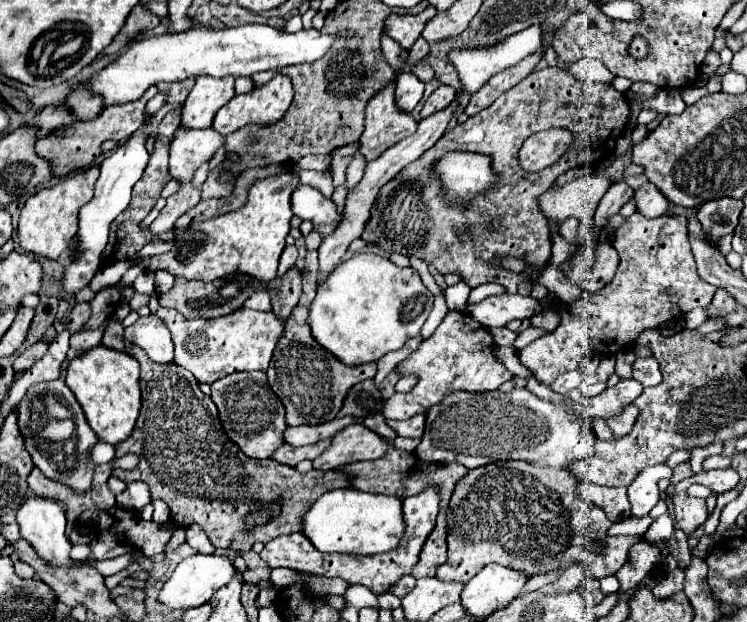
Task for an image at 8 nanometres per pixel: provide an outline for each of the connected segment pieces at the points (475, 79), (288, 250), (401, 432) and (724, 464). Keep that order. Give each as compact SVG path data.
M530 26L518 34L512 34L508 36L504 42L496 44L496 46L490 46L490 48L474 48L474 50L458 50L458 52L452 52L450 54L450 62L454 64L454 68L458 70L460 74L460 80L462 80L462 88L468 92L468 94L474 94L478 92L494 74L510 68L510 66L516 66L522 58L526 58L528 54L532 52L540 52L542 48L542 30L540 26Z
M294 245L284 248L279 260L278 278L282 278L282 276L295 265L297 256L298 251Z
M424 414L412 416L408 420L388 420L388 426L398 434L398 436L408 436L408 438L420 438L424 434Z
M708 456L702 462L702 470L714 470L714 468L728 468L730 466L730 458L726 456Z

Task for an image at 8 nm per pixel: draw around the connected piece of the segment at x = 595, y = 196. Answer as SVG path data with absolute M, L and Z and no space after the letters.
M586 174L580 176L564 186L558 188L550 188L546 190L540 198L538 198L538 208L540 212L546 216L548 222L564 222L570 216L576 216L580 220L580 228L578 228L578 244L590 242L590 238L594 238L594 212L598 208L600 198L604 196L604 192L608 190L608 186L612 184L612 180L608 180L604 174Z

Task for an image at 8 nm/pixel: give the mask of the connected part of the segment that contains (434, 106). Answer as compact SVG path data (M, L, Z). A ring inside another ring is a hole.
M440 86L438 90L434 90L432 94L430 94L430 98L424 102L424 106L422 106L422 110L420 110L420 116L422 118L428 118L430 114L434 114L434 112L438 112L438 110L444 110L444 108L448 108L452 102L454 102L454 98L456 98L456 90L452 88L452 86Z

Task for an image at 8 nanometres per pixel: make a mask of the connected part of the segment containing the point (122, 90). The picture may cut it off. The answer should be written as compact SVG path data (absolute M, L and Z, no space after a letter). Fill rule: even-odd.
M246 24L238 28L206 30L194 28L180 34L160 34L136 40L128 50L124 50L114 62L110 62L100 72L94 72L86 82L88 90L102 96L102 106L128 104L138 100L150 86L160 82L182 82L186 78L198 76L252 76L256 72L314 62L322 58L334 44L334 36L322 34L316 28L300 30L296 34L286 34L272 26Z

